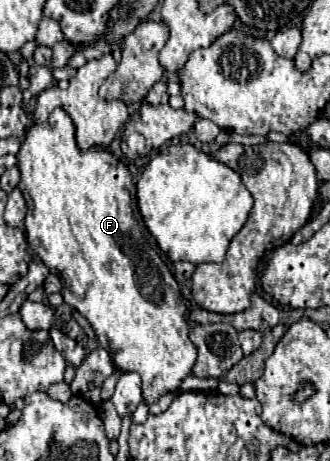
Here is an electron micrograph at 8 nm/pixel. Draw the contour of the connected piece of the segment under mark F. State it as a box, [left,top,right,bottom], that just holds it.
[18,108,198,406]

